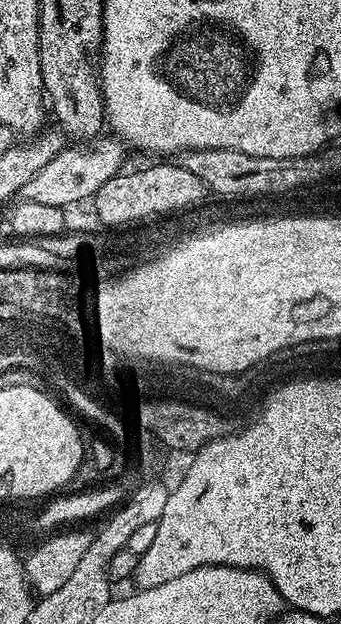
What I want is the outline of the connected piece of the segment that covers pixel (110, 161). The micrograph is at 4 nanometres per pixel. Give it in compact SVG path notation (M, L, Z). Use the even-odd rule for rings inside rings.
M102 135L83 145L65 146L58 157L50 161L50 165L42 165L42 169L38 169L38 173L34 173L34 177L22 185L19 198L26 202L70 209L80 201L91 200L106 181L119 174L125 166L126 153L128 149L124 141L113 135Z

